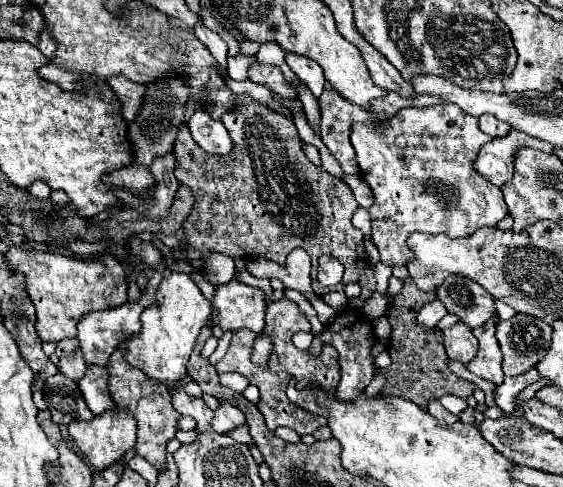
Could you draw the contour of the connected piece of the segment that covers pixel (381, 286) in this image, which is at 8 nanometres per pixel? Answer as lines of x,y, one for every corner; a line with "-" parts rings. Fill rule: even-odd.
379,262
373,266
373,269
375,271
374,275
377,280
376,290
378,292
388,294
388,280
390,280
390,276
392,276
392,268

